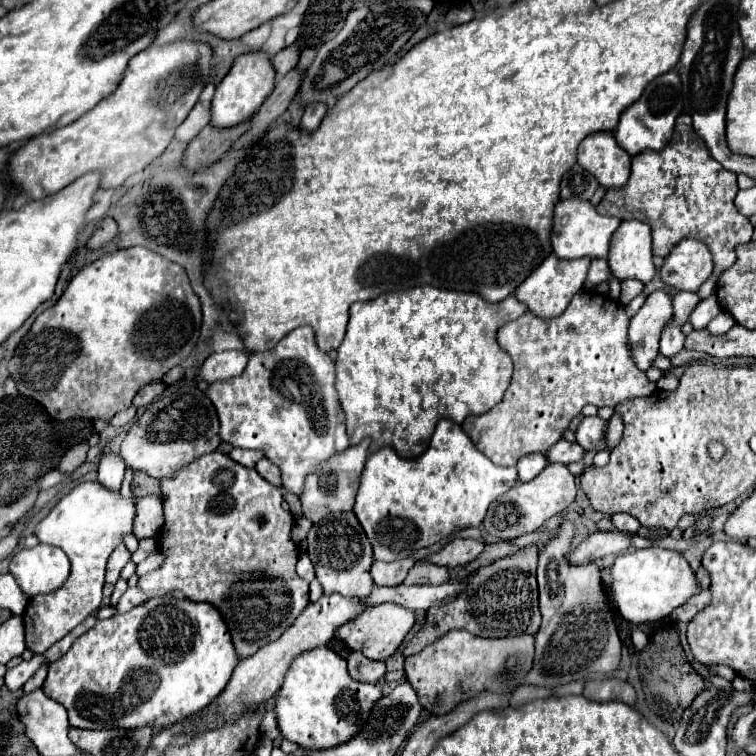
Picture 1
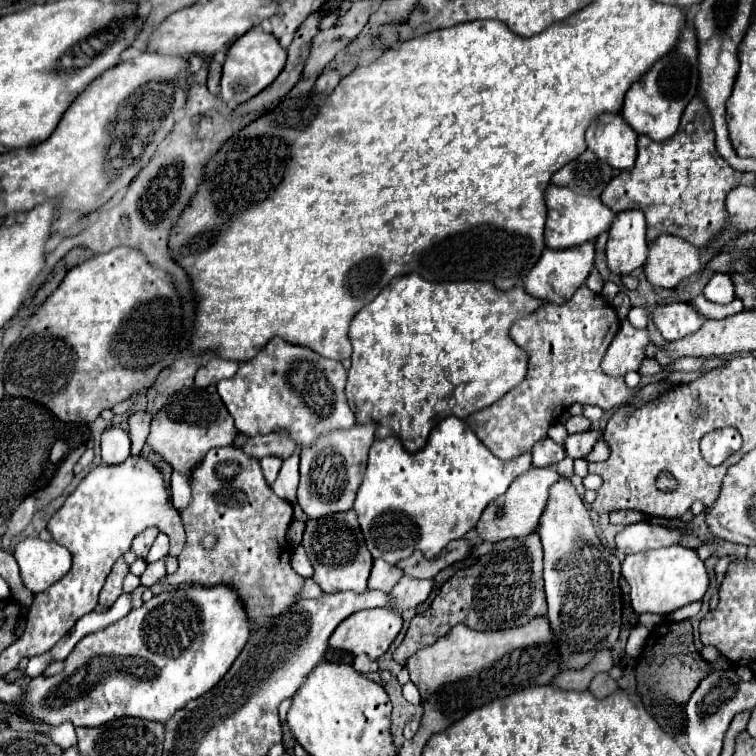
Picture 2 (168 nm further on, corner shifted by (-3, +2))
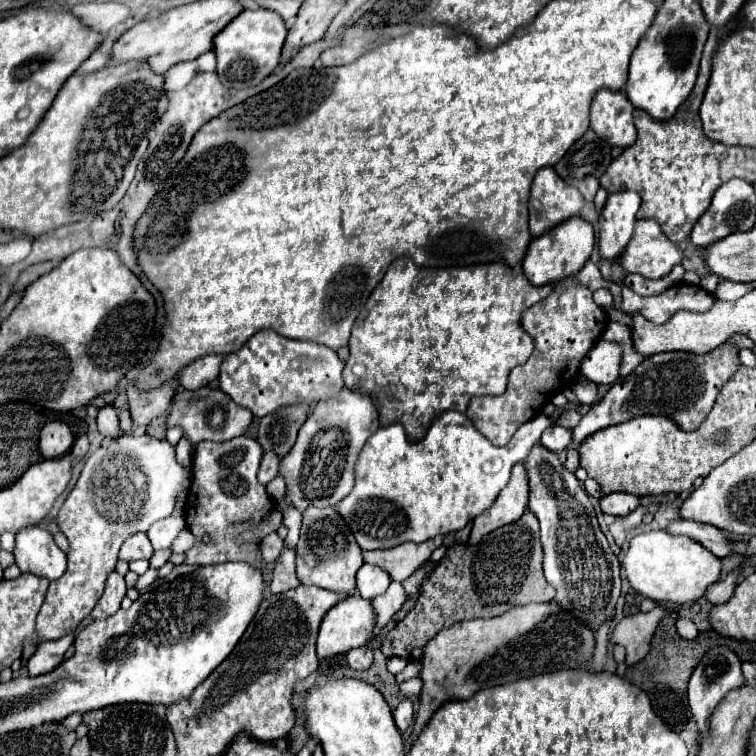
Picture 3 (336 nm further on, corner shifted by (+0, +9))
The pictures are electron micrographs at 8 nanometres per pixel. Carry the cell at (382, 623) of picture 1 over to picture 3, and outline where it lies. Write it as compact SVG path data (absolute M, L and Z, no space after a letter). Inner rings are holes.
M349 595L347 599L341 601L341 605L333 605L329 613L325 613L321 625L319 625L319 635L317 635L317 657L327 659L333 655L347 653L355 647L363 647L373 639L373 625L375 625L375 613L371 607L371 601L365 601L361 595Z

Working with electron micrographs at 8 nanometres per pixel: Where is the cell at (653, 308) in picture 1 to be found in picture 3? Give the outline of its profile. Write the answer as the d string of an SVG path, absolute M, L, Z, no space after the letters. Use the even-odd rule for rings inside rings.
M599 341L587 359L581 363L581 375L597 385L613 385L619 379L621 347L609 341Z

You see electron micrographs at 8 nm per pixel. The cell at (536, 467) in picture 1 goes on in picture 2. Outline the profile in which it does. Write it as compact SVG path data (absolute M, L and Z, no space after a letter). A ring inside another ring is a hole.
M546 438L544 442L540 440L540 444L536 444L536 448L532 448L532 466L534 468L554 466L562 458L564 458L564 446L562 444L556 444L550 438Z

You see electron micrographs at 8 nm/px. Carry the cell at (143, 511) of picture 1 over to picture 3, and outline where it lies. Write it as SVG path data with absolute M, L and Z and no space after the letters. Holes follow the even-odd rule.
M135 533L133 537L129 537L121 545L121 551L119 551L119 559L127 561L127 563L131 563L135 559L149 559L151 555L153 555L153 547L145 533Z

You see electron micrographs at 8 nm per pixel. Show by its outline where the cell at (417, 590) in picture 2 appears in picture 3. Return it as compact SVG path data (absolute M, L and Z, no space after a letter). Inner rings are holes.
M393 581L383 595L377 595L371 599L371 605L375 611L375 635L379 635L379 631L391 621L393 613L397 613L401 609L405 599L407 599L407 595L403 591L403 585L397 581Z

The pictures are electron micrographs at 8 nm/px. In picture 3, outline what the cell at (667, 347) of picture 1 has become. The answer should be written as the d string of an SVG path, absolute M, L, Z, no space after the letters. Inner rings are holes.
M621 283L621 307L623 313L639 313L651 323L663 323L667 321L675 311L679 309L689 309L689 311L707 311L715 297L707 293L699 285L689 285L689 283L677 283L675 287L665 289L659 295L653 297L643 297L631 291L625 283Z

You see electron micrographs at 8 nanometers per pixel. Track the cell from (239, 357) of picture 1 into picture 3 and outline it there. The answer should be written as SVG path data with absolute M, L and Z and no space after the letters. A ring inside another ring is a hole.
M205 355L205 357L195 359L187 367L183 367L183 371L179 373L181 387L193 391L193 389L209 385L213 379L217 379L221 361L223 361L221 355Z

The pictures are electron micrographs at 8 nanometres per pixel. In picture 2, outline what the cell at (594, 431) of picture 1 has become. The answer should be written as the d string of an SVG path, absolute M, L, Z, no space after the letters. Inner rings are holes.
M572 416L568 422L564 422L568 434L576 434L576 432L586 432L592 428L592 422L586 416Z

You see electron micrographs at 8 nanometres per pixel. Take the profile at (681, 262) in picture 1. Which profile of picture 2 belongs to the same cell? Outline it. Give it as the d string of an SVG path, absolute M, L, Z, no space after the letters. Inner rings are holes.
M662 236L650 244L644 270L648 282L672 290L682 280L698 274L702 266L702 254L696 246L678 236Z

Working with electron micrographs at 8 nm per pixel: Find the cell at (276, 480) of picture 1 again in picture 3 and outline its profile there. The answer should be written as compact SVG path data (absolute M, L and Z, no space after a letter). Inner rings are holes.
M265 453L261 459L261 467L259 467L259 483L267 485L279 471L279 457L275 453Z

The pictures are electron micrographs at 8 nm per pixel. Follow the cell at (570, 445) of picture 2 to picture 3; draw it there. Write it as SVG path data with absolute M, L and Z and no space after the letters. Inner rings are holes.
M723 343L705 355L687 351L651 355L631 375L619 379L599 403L591 405L591 409L573 429L573 441L581 443L585 437L593 435L599 429L625 423L641 415L663 415L675 421L683 431L695 431L709 415L723 383L727 383L735 375L739 365L739 347L733 343Z

